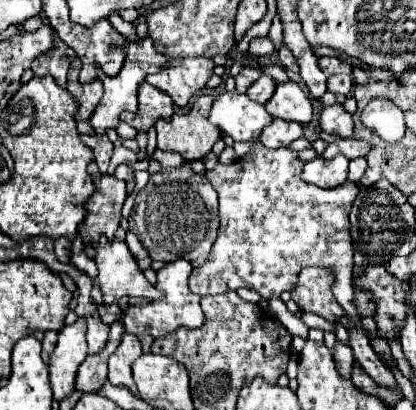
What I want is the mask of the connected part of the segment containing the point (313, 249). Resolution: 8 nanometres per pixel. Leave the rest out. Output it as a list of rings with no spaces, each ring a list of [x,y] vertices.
[[[256,141],[252,153],[246,157],[230,165],[218,163],[212,171],[206,171],[206,179],[220,197],[220,227],[206,263],[192,269],[188,287],[196,295],[220,295],[248,287],[258,291],[264,299],[272,299],[280,297],[284,291],[292,291],[304,267],[330,269],[334,275],[334,297],[350,319],[348,337],[354,359],[376,383],[396,389],[394,375],[370,347],[362,319],[354,307],[354,249],[348,215],[360,187],[354,181],[346,181],[334,189],[302,183],[302,167],[304,163],[298,159],[296,151],[272,151]]]

